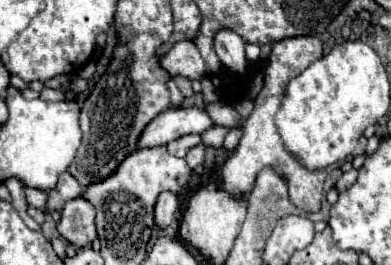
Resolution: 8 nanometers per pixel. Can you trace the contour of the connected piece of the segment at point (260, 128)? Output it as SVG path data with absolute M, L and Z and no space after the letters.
M317 35L287 37L287 39L281 39L281 41L273 43L269 63L265 67L265 85L263 85L261 93L257 95L257 99L255 99L253 113L243 123L243 135L241 135L241 141L239 141L237 149L225 161L225 165L223 165L221 173L219 173L221 179L223 179L223 189L225 191L231 191L235 195L249 193L253 189L257 171L261 171L265 165L271 165L281 175L287 177L287 181L289 181L289 197L299 209L313 211L313 213L321 209L324 171L332 170L336 166L340 166L341 163L337 162L321 171L309 171L293 153L287 151L279 131L277 131L277 125L275 125L275 115L277 115L277 109L281 107L281 101L285 97L287 83L293 77L301 75L313 61L317 61L321 57L323 57L323 43L321 43L321 39Z

